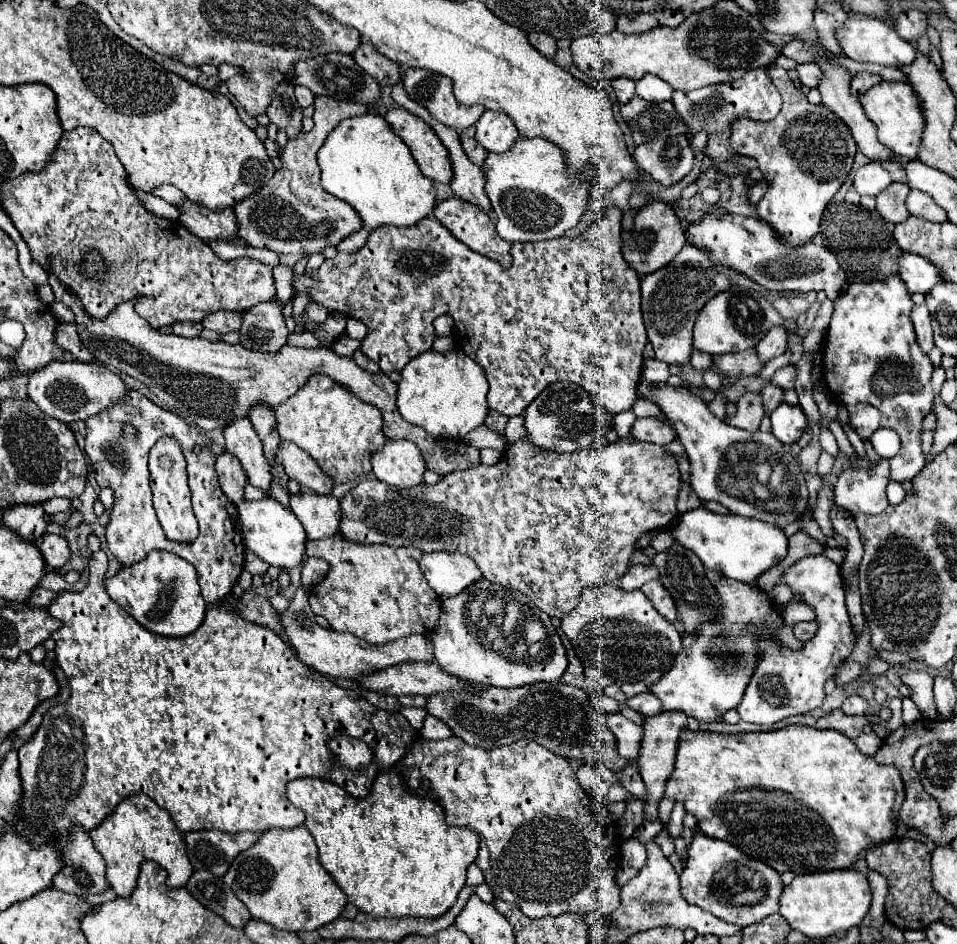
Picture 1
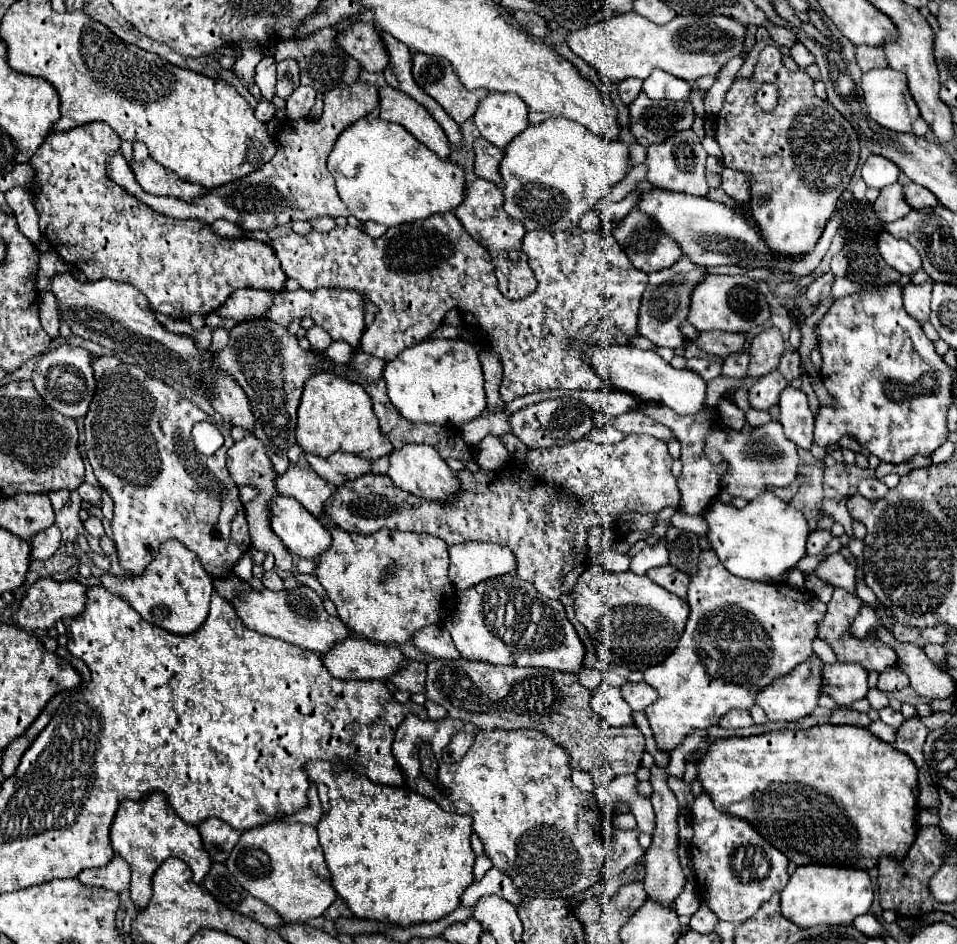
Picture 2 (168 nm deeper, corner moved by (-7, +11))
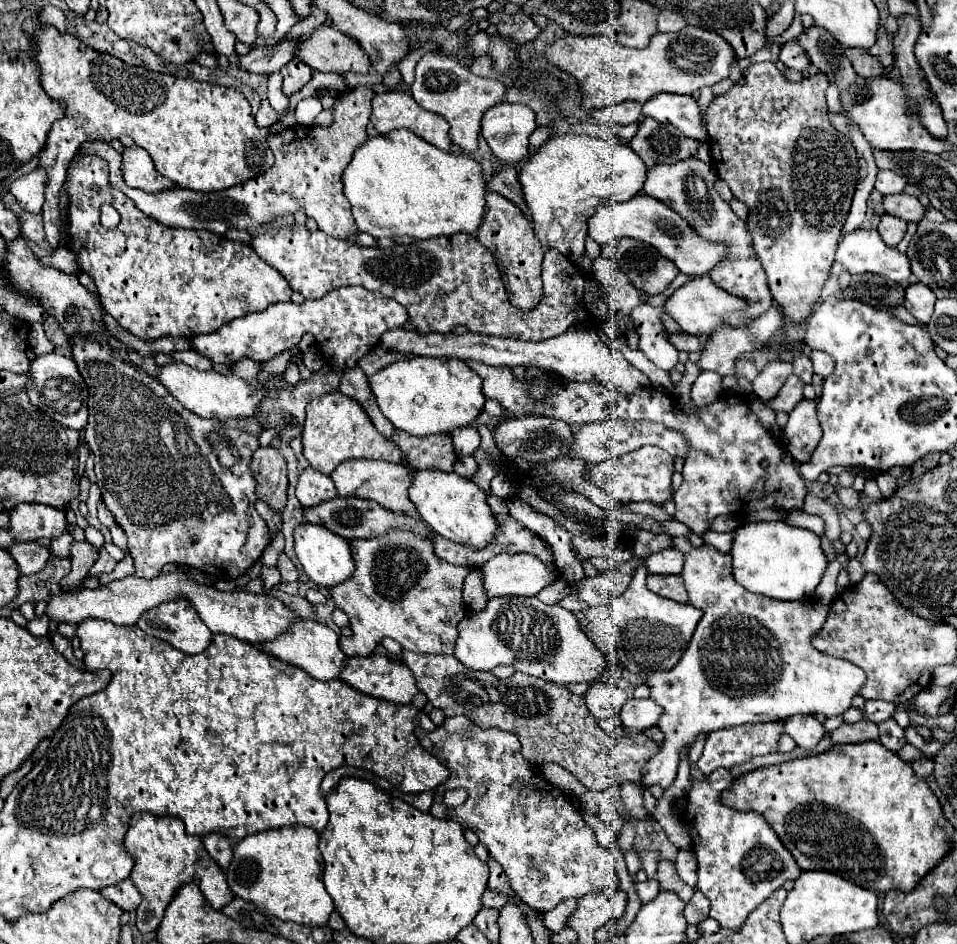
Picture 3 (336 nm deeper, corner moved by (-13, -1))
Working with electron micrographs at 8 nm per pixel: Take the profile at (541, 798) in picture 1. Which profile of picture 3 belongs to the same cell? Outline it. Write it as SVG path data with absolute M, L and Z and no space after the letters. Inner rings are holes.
M448 717L446 723L434 731L416 729L416 737L424 749L434 753L440 763L450 769L450 779L442 783L434 793L434 803L430 813L440 819L454 819L464 829L470 829L478 835L478 839L488 847L490 855L502 865L510 887L514 893L530 905L534 911L554 909L560 901L574 897L580 899L586 893L594 893L600 889L620 889L620 879L614 869L614 859L608 849L600 847L594 831L584 823L576 801L566 795L562 789L546 781L536 765L530 765L520 753L520 741L502 729L482 729L472 723L468 717ZM464 787L468 789L468 799L460 807L446 807L442 797L448 789Z

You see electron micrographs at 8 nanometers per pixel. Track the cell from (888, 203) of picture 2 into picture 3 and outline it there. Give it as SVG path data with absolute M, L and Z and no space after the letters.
M882 215L880 225L878 225L878 233L888 247L896 247L902 241L902 237L906 235L906 221L900 221L898 217Z

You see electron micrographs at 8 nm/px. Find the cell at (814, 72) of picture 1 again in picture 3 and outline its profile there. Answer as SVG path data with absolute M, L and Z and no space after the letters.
M796 39L784 43L784 45L780 47L780 55L778 55L778 57L780 57L780 61L782 61L786 67L790 67L790 69L806 71L808 65L810 65L810 59L806 57L804 49L800 47L800 43L798 43Z

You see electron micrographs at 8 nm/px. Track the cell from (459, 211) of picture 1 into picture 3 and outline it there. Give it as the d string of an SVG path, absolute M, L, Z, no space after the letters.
M486 193L486 215L478 229L478 241L492 251L498 259L502 277L508 287L510 301L520 309L532 309L538 305L542 297L542 279L540 279L540 265L546 253L546 247L534 235L532 223L522 215L522 211L508 199L498 193Z

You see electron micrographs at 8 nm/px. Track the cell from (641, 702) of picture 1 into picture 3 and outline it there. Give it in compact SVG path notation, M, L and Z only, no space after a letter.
M630 699L624 703L620 711L622 729L628 735L638 735L644 729L656 725L660 715L662 715L662 709L652 699Z

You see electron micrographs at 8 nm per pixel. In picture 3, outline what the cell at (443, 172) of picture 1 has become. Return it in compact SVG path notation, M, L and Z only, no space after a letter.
M392 91L392 93L378 93L372 97L372 115L370 115L370 123L372 127L384 135L390 133L394 129L410 129L412 133L416 133L418 137L422 137L424 141L450 151L450 137L448 137L448 121L444 117L440 117L438 113L426 111L420 105L416 105L416 101L412 101L412 95L408 91Z

